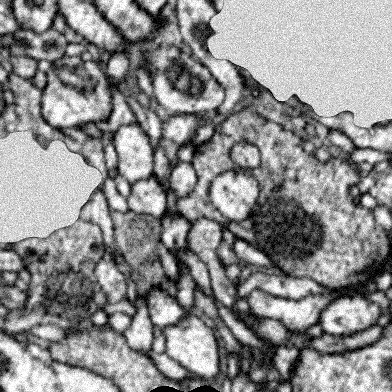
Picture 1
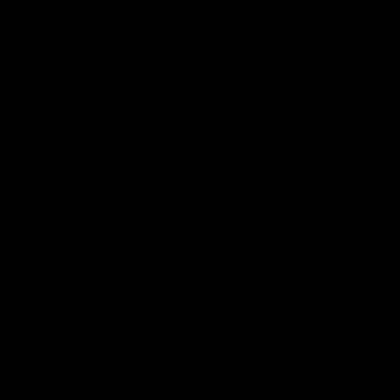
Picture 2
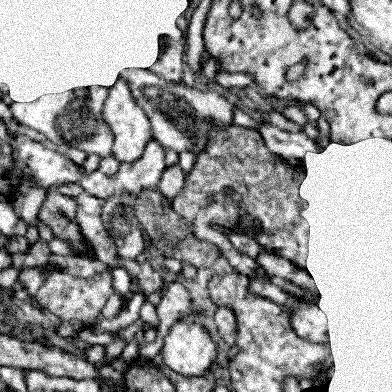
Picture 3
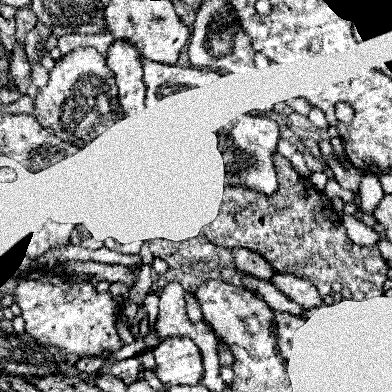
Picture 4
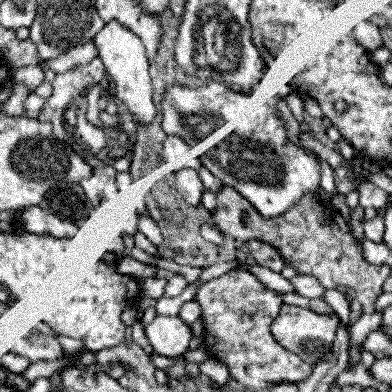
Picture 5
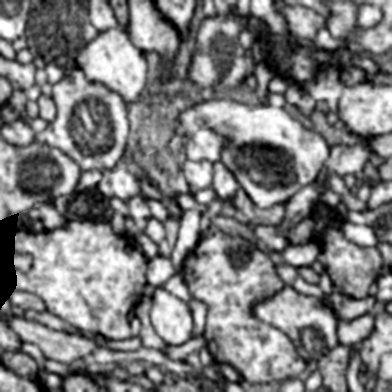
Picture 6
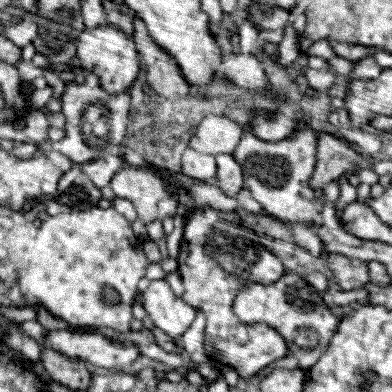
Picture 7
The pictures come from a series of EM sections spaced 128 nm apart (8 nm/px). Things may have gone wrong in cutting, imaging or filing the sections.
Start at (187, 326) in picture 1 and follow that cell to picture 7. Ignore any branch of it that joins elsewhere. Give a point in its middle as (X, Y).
(173, 317)

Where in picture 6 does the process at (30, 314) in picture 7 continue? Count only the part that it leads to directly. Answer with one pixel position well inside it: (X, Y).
(53, 322)

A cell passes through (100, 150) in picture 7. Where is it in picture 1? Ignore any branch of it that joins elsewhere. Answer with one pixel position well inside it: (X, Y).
(78, 92)

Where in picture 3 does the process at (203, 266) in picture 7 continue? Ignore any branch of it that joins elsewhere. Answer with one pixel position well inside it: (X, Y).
(269, 350)

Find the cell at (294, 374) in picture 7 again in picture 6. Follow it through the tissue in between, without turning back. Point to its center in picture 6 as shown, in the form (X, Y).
(292, 389)

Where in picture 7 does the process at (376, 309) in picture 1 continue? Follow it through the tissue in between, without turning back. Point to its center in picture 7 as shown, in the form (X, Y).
(295, 309)

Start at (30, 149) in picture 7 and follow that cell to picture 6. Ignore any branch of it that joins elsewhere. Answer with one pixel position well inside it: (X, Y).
(18, 133)

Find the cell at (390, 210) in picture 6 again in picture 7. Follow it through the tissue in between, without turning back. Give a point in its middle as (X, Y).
(360, 221)

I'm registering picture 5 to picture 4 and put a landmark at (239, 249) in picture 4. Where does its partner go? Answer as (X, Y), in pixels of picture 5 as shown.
(248, 246)

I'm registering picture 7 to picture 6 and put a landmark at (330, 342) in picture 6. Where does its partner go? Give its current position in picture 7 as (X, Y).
(328, 337)

